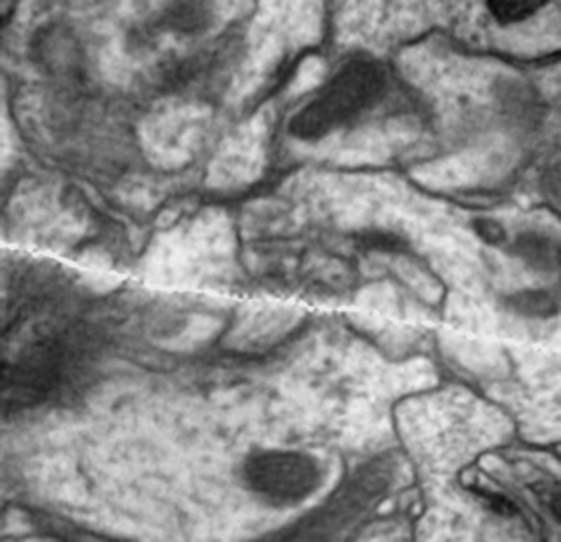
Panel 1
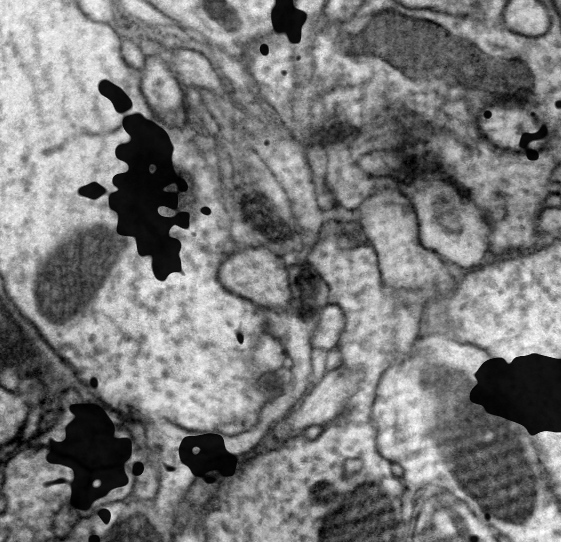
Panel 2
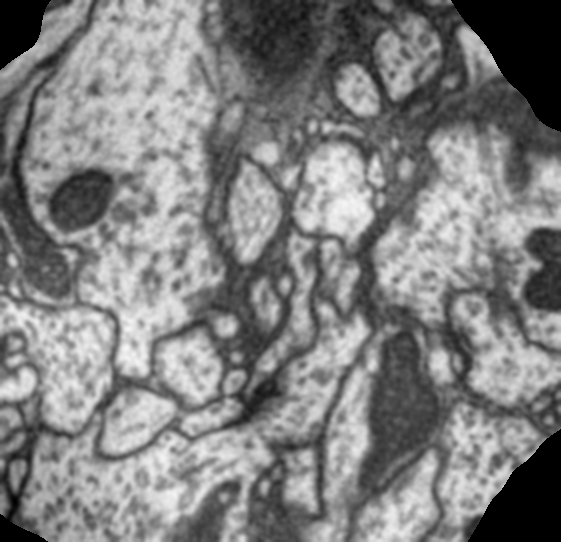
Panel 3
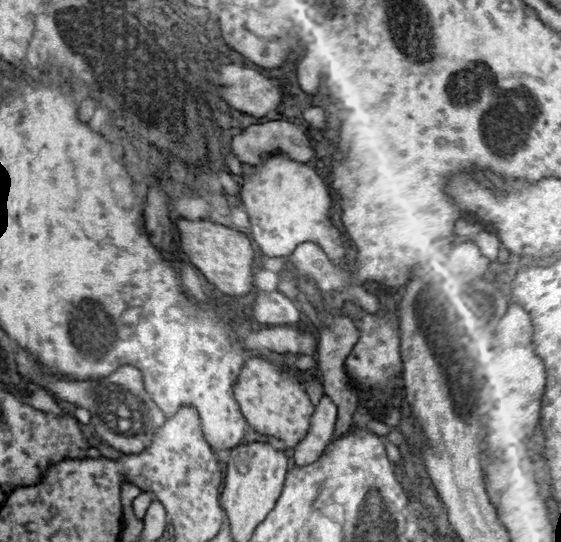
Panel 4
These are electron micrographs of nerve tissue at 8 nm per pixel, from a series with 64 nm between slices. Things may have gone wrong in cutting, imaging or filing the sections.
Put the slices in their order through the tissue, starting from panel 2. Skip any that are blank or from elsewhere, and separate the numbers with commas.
2, 1, 3, 4

